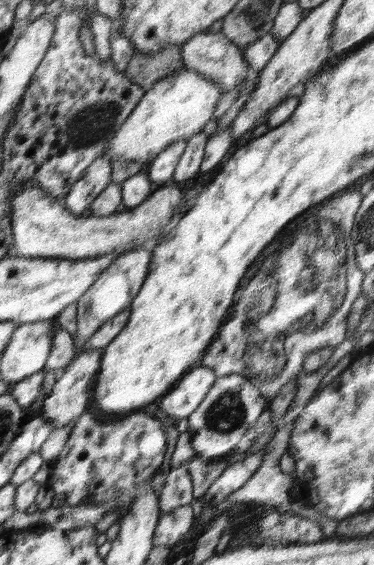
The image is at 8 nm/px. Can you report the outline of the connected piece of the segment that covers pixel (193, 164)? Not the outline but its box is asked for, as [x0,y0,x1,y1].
[173,134,209,185]

